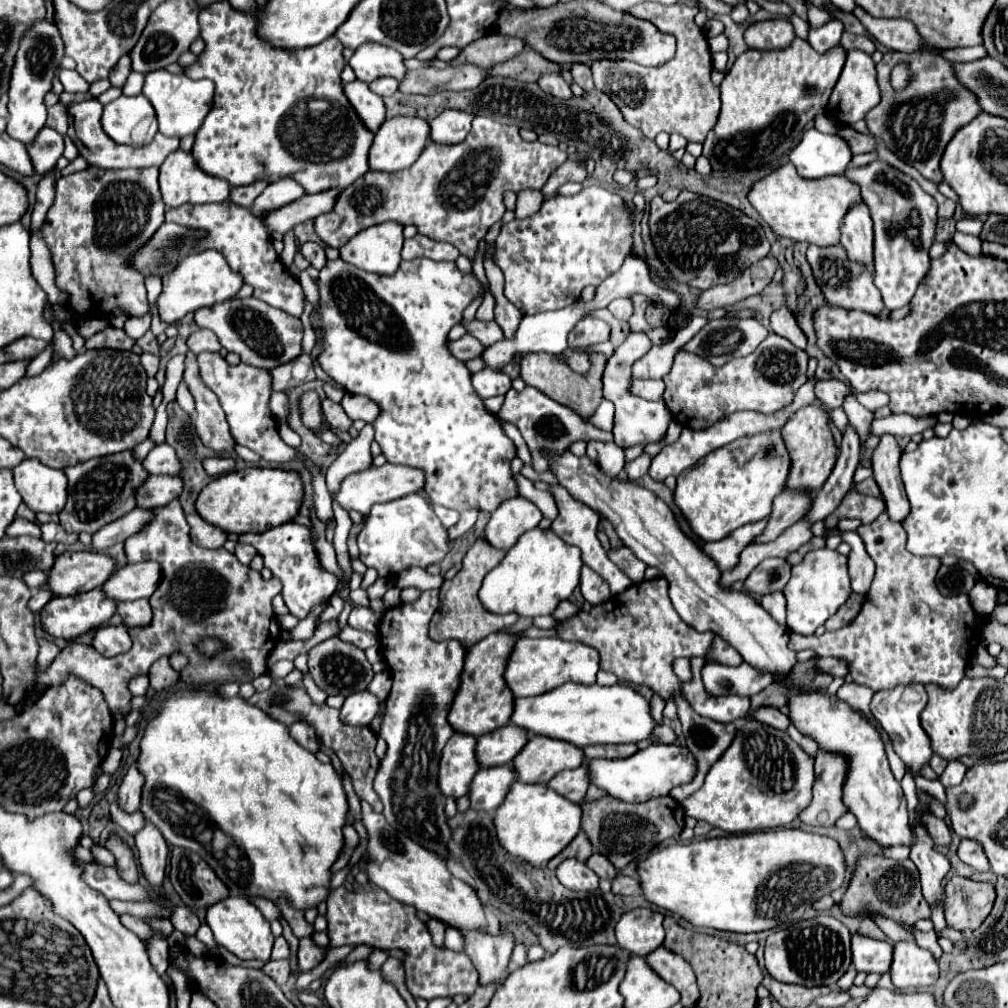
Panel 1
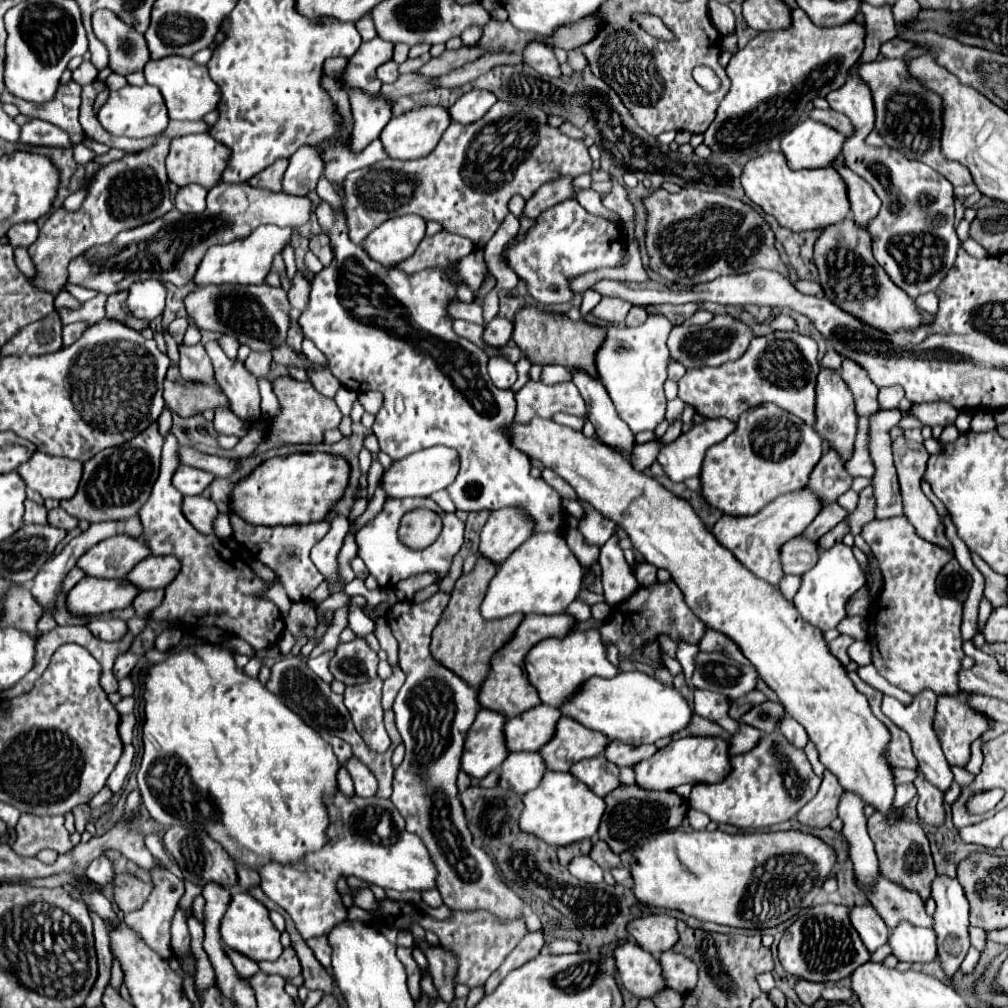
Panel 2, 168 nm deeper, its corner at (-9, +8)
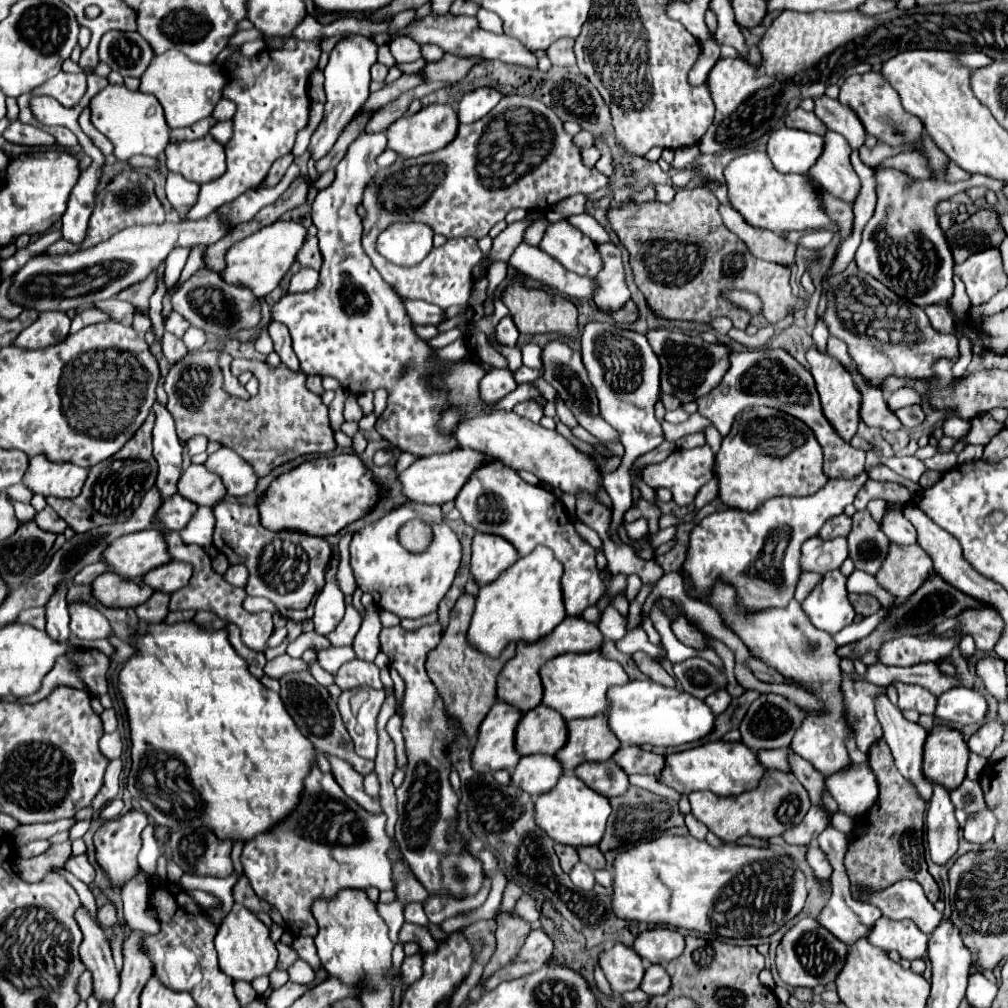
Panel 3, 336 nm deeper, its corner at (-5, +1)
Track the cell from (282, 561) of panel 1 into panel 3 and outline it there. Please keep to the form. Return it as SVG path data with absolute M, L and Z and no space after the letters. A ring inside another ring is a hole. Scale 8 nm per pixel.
M218 502L214 506L216 532L214 546L226 554L230 564L244 564L250 572L246 592L272 600L280 614L288 620L310 618L310 604L318 596L318 586L324 586L324 568L330 560L330 544L322 536L302 532L270 532L260 526L256 506L240 506L236 502ZM300 572L300 574L288 574Z

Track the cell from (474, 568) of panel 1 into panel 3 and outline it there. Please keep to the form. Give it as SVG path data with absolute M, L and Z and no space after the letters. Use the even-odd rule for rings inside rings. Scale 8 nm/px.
M464 592L452 612L448 628L442 632L442 640L434 650L428 652L426 658L426 672L430 680L436 684L438 692L442 694L446 708L450 716L458 722L458 726L466 732L466 736L476 736L480 722L496 702L496 676L502 670L502 666L514 656L514 642L510 642L498 658L492 658L480 650L474 650L474 646L468 642L468 626L472 620L476 598L468 592Z

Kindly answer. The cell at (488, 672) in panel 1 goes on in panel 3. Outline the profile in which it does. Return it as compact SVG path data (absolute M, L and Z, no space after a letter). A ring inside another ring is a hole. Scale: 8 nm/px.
M566 616L550 634L546 634L534 642L520 640L516 644L516 656L512 660L508 660L506 666L502 668L502 672L498 674L498 686L496 686L498 702L518 706L518 710L522 714L526 714L528 710L536 708L542 700L542 684L538 678L538 670L540 670L542 662L546 662L558 654L564 654L564 652L600 650L600 646L602 646L602 634L600 634L598 626L592 622L586 622L578 616Z

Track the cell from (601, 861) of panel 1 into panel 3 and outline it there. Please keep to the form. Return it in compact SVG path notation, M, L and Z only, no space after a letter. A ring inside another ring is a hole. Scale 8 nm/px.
M582 846L582 848L578 848L578 854L580 854L580 860L584 864L588 864L592 870L602 870L604 868L602 854L600 854L598 846Z

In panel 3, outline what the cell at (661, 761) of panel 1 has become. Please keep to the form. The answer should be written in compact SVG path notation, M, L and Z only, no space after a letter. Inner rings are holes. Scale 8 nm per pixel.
M708 742L698 748L690 748L684 752L674 752L666 756L666 764L658 774L658 782L674 788L680 794L690 794L696 790L710 790L718 796L740 794L742 790L750 790L762 778L762 766L758 758L754 758L754 750L744 746L742 742Z

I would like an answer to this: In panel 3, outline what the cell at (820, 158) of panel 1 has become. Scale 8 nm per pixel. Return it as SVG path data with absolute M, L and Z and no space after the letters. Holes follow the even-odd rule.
M780 128L770 134L768 156L782 174L806 174L824 150L824 138L796 128Z

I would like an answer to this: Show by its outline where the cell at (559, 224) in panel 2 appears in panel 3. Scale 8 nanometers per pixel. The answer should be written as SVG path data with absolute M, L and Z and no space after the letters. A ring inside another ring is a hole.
M568 220L550 222L538 248L574 274L594 278L602 270L602 258L596 244Z

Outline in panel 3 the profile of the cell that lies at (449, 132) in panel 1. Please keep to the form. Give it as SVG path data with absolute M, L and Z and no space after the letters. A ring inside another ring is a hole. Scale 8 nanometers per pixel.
M478 88L462 96L458 102L458 120L460 124L472 124L486 116L498 102L502 94L498 94L494 88Z

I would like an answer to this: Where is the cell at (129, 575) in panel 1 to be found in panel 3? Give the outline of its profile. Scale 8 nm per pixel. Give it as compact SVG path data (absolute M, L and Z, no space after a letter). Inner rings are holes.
M168 562L162 564L148 574L144 574L144 584L148 584L156 592L166 592L172 594L174 590L182 588L188 584L192 576L192 566L186 562Z

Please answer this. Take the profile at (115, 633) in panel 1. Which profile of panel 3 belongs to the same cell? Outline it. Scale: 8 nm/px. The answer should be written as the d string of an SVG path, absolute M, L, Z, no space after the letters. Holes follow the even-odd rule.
M84 604L70 606L70 630L82 642L102 640L102 638L110 638L114 634L110 622L98 610L84 606Z

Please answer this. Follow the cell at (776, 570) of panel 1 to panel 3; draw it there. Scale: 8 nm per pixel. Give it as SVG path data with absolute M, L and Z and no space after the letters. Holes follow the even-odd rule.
M814 536L814 538L806 540L802 546L800 568L802 568L802 572L826 574L834 568L840 568L846 556L848 556L846 538L822 540L822 538Z

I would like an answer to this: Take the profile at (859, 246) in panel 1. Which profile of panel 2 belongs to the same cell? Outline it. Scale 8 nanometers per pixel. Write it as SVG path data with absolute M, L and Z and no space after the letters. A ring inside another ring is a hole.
M832 163L832 165L846 183L846 195L850 201L852 219L858 225L866 225L870 219L874 219L878 215L878 209L880 209L878 195L860 175L854 175L854 171L848 171L846 165L842 165L842 163Z

